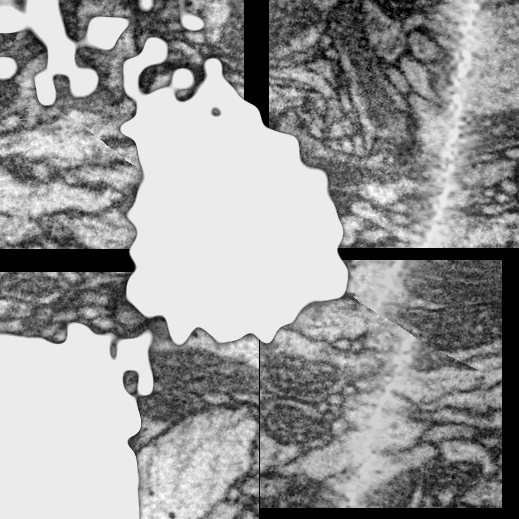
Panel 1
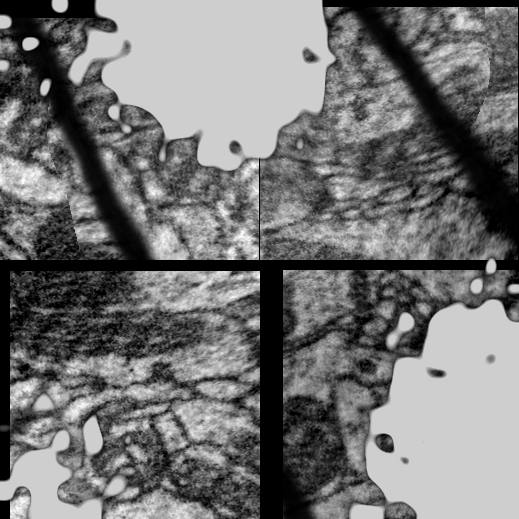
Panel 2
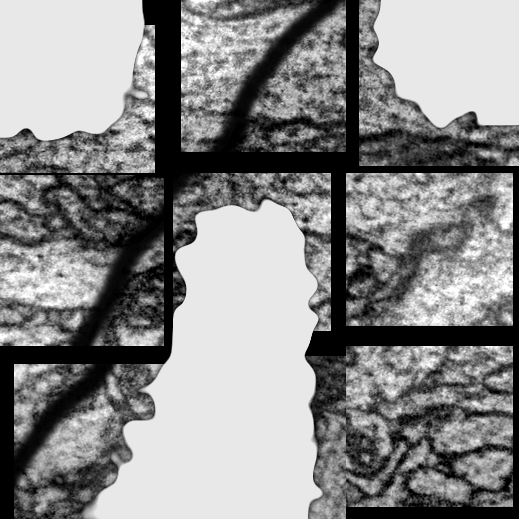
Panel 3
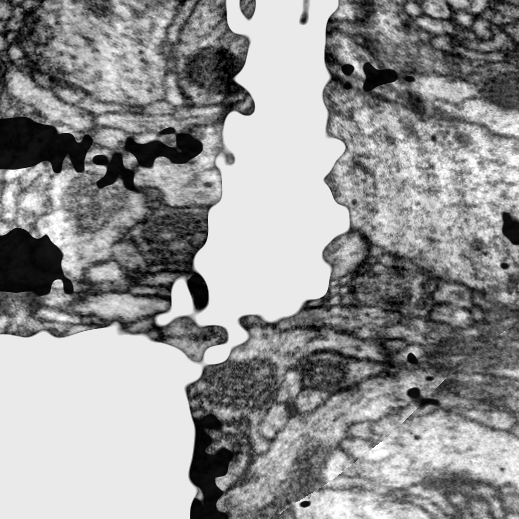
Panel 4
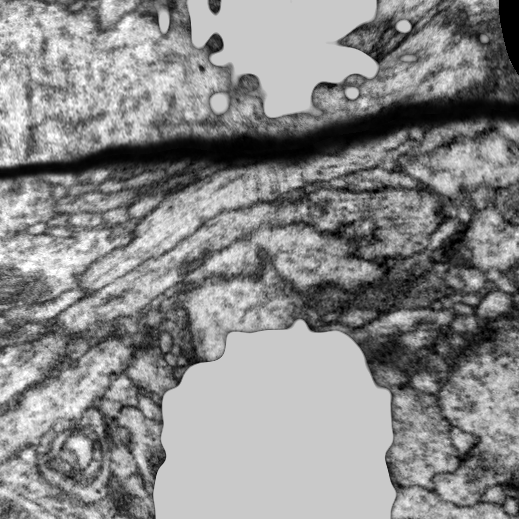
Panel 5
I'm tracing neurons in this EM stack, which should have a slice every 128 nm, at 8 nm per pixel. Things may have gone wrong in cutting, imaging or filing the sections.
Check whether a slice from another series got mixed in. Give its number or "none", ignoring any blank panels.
none

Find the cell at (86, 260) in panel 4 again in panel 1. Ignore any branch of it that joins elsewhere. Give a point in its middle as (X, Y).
(380, 108)

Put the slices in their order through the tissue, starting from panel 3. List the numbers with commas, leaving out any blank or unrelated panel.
3, 5, 2, 1, 4

